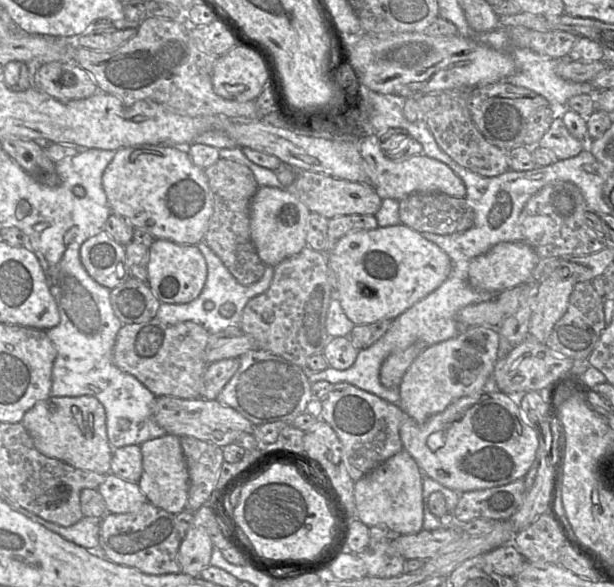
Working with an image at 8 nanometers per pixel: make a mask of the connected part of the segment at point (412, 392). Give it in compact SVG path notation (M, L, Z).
M470 327L465 333L429 346L413 361L399 386L399 407L419 424L454 402L487 389L500 358L501 336L496 328Z

